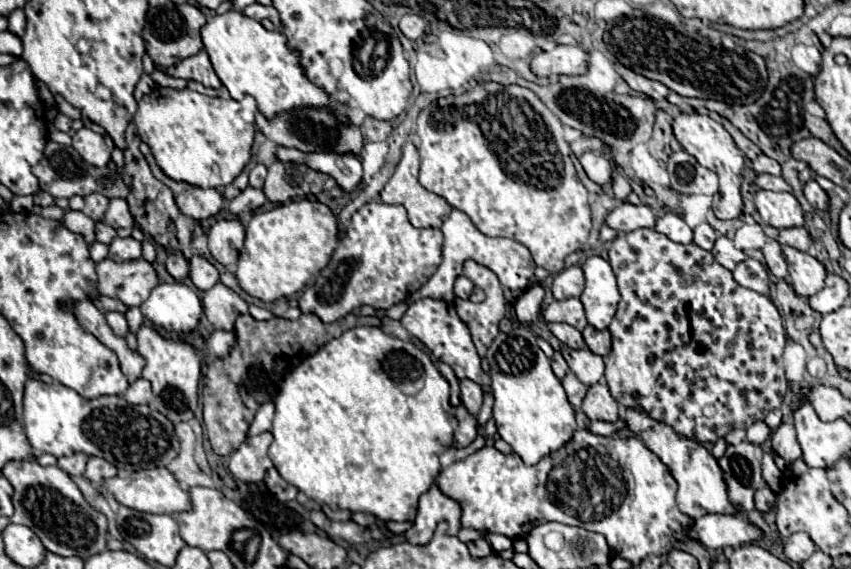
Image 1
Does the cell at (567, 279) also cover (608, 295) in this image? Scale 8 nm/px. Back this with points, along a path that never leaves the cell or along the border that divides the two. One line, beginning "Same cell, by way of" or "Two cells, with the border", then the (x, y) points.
Two cells, with the border (580, 298), (580, 296), (583, 294), (583, 291), (585, 290), (585, 274), (581, 264)

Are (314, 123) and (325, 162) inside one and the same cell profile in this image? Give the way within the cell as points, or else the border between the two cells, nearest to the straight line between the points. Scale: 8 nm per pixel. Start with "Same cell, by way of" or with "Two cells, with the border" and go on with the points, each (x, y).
Two cells, with the border (278, 146), (295, 148), (299, 151), (304, 151), (305, 153), (323, 152), (338, 153), (339, 155), (351, 154), (355, 157), (360, 158)

